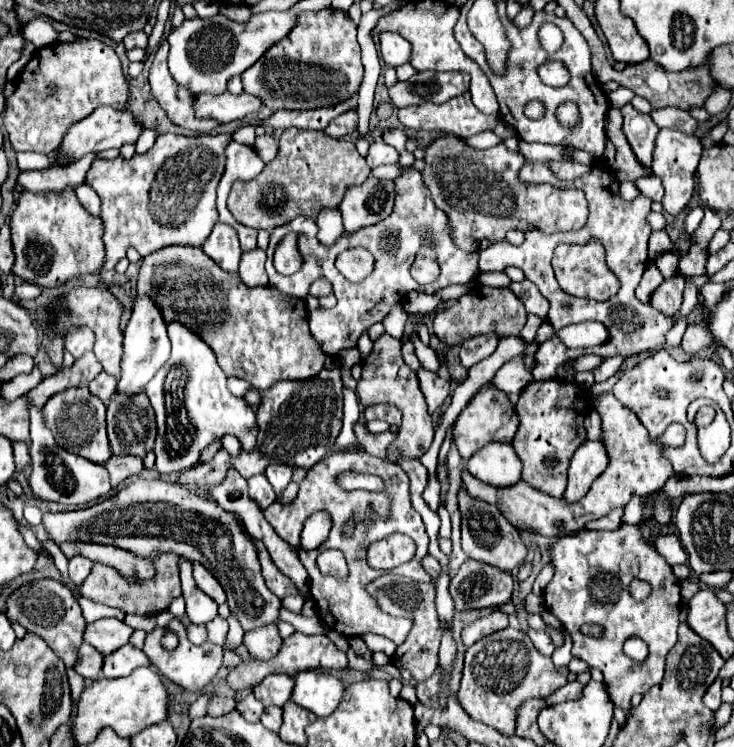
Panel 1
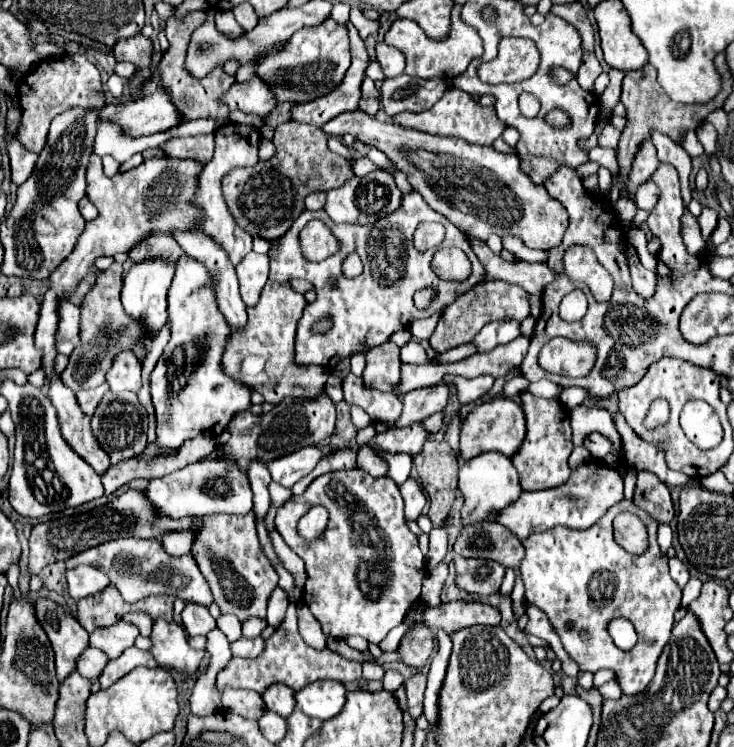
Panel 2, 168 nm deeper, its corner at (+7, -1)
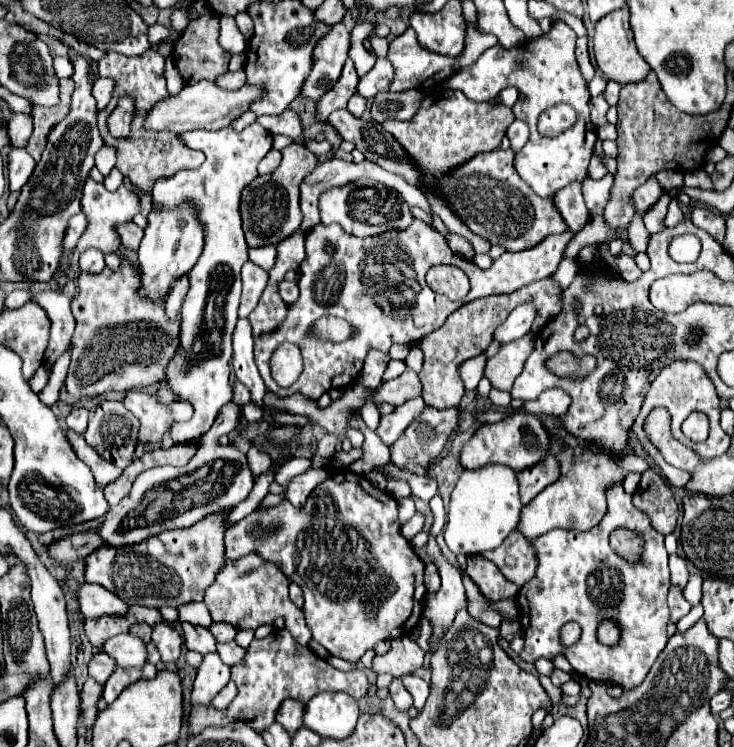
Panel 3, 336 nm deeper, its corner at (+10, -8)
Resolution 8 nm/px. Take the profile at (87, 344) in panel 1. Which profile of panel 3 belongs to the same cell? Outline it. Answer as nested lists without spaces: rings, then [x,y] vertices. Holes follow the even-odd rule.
[[[37,292],[33,298],[51,318],[51,338],[45,352],[45,366],[51,368],[53,362],[65,352],[75,330],[75,318],[71,314],[71,298],[61,292]]]

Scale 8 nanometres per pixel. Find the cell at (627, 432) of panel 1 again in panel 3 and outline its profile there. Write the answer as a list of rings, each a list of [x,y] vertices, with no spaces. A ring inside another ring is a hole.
[[[565,446],[559,454],[559,478],[537,496],[537,500],[529,502],[523,508],[519,532],[529,540],[535,540],[547,534],[553,528],[569,528],[569,530],[591,530],[601,522],[607,514],[605,504],[605,488],[613,484],[613,480],[621,480],[621,468],[615,466],[609,458],[593,454],[587,446]]]

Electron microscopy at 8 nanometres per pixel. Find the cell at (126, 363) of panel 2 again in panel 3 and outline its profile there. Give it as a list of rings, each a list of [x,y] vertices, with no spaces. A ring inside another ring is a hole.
[[[127,392],[123,400],[125,408],[139,418],[139,444],[157,444],[163,440],[165,432],[179,420],[189,420],[193,408],[185,400],[173,400],[169,404],[161,404],[155,396],[145,392]]]

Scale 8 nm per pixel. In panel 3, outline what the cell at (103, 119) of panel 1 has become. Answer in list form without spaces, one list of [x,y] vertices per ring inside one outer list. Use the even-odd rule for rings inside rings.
[[[199,80],[195,84],[187,84],[181,94],[177,96],[169,96],[167,100],[161,100],[161,104],[157,104],[157,108],[153,108],[149,112],[149,128],[157,128],[157,130],[167,130],[173,134],[181,134],[193,128],[203,128],[203,130],[219,130],[229,126],[235,118],[239,118],[243,112],[249,110],[249,106],[259,100],[263,96],[263,88],[259,86],[251,86],[245,84],[239,90],[221,90],[215,84],[211,84],[209,80]]]

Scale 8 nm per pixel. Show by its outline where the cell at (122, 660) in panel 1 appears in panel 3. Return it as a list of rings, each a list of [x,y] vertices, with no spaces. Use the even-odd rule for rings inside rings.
[[[147,662],[145,668],[117,668],[117,672],[113,672],[113,676],[105,682],[105,690],[103,690],[103,698],[107,704],[115,702],[117,696],[133,682],[137,680],[149,680],[155,678],[157,668],[153,664]]]

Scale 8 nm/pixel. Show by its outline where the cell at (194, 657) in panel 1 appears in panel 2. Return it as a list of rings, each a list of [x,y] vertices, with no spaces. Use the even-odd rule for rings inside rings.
[[[156,619],[152,629],[152,655],[160,667],[174,669],[182,675],[194,675],[200,669],[206,651],[194,651],[186,641],[186,631],[174,621]]]

